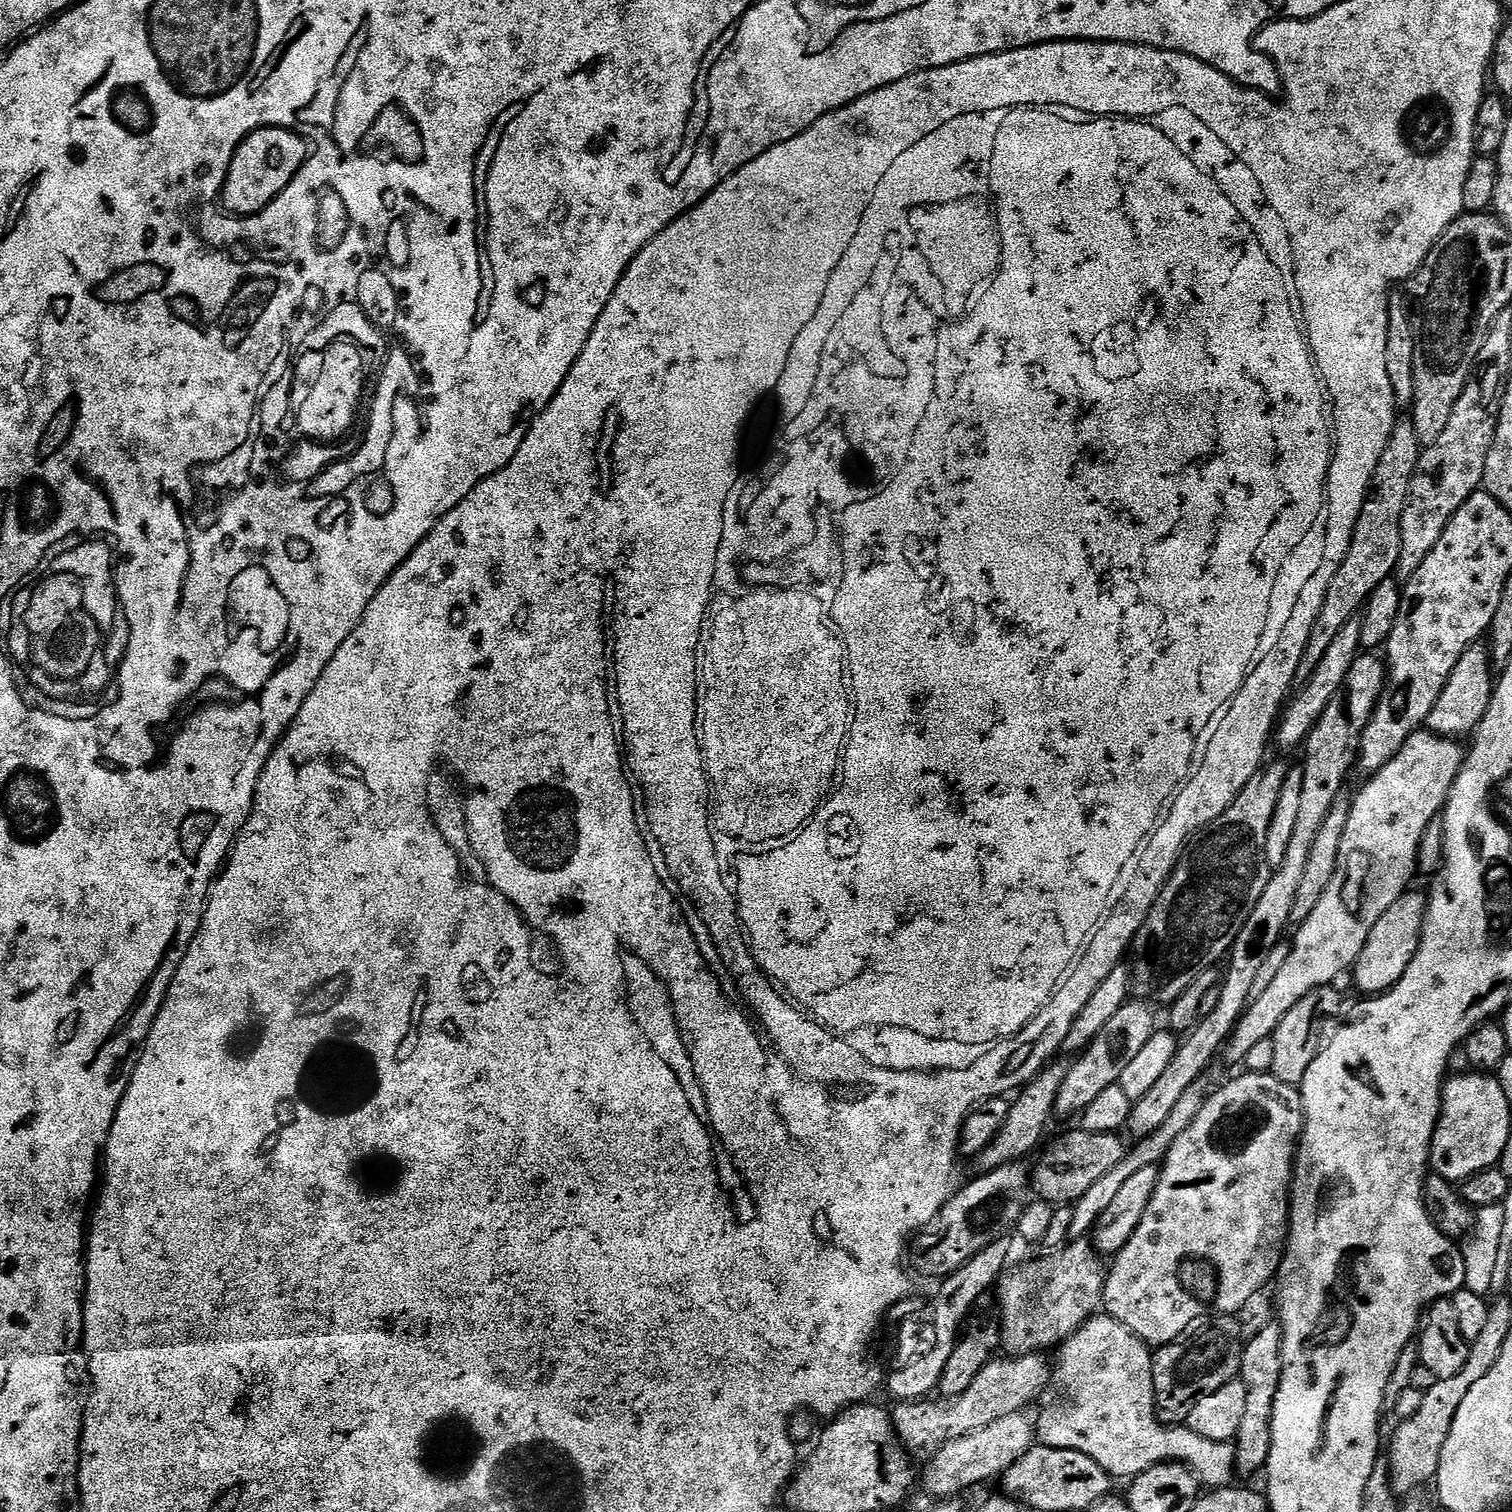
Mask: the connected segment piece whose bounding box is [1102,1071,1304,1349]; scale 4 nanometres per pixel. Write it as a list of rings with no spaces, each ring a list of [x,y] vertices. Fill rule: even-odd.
[[[1245,1071],[1244,1076],[1237,1080],[1232,1080],[1229,1084],[1224,1084],[1220,1089],[1213,1091],[1209,1095],[1208,1101],[1198,1110],[1198,1118],[1174,1138],[1170,1150],[1164,1156],[1160,1177],[1156,1183],[1154,1194],[1150,1198],[1150,1206],[1146,1206],[1146,1214],[1142,1214],[1142,1222],[1138,1222],[1138,1230],[1126,1242],[1126,1246],[1117,1252],[1107,1269],[1104,1278],[1104,1302],[1103,1311],[1109,1316],[1113,1316],[1122,1326],[1126,1326],[1136,1335],[1137,1341],[1143,1342],[1153,1349],[1161,1348],[1164,1344],[1174,1342],[1190,1326],[1190,1322],[1197,1320],[1197,1313],[1200,1307],[1193,1299],[1189,1299],[1181,1293],[1176,1284],[1176,1263],[1180,1261],[1180,1256],[1202,1256],[1212,1263],[1221,1274],[1220,1286],[1222,1294],[1220,1296],[1220,1309],[1227,1314],[1240,1314],[1240,1311],[1263,1290],[1264,1287],[1273,1283],[1274,1277],[1280,1271],[1280,1261],[1284,1259],[1284,1250],[1288,1242],[1290,1231],[1290,1193],[1292,1190],[1292,1178],[1294,1175],[1294,1161],[1298,1151],[1300,1137],[1304,1135],[1304,1101],[1299,1087],[1278,1082],[1275,1076],[1266,1072]]]

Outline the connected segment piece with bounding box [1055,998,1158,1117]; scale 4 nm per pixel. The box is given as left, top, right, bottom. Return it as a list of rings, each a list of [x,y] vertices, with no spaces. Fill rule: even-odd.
[[[1139,998],[1129,999],[1128,1003],[1122,1006],[1122,1010],[1118,1010],[1118,1014],[1114,1014],[1114,1018],[1110,1018],[1110,1022],[1106,1022],[1106,1026],[1092,1039],[1092,1043],[1076,1058],[1075,1063],[1072,1062],[1066,1074],[1066,1082],[1062,1082],[1062,1090],[1058,1090],[1058,1098],[1056,1099],[1055,1115],[1072,1116],[1083,1113],[1086,1106],[1090,1106],[1090,1102],[1094,1102],[1094,1098],[1098,1098],[1098,1094],[1102,1094],[1102,1090],[1106,1090],[1106,1086],[1114,1086],[1120,1083],[1120,1075],[1125,1066],[1146,1047],[1146,1042],[1150,1042],[1150,1038],[1158,1030],[1156,1024],[1156,1016],[1153,1005]]]

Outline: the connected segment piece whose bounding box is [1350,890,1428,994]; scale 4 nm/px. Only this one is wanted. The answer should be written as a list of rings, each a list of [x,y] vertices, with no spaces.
[[[1409,890],[1398,898],[1398,902],[1394,902],[1394,906],[1390,906],[1390,910],[1386,910],[1386,914],[1382,914],[1382,918],[1378,918],[1378,922],[1374,922],[1374,930],[1370,930],[1362,946],[1362,954],[1358,954],[1350,972],[1364,994],[1388,992],[1402,978],[1402,974],[1406,974],[1420,945],[1426,913],[1428,901],[1425,893]]]

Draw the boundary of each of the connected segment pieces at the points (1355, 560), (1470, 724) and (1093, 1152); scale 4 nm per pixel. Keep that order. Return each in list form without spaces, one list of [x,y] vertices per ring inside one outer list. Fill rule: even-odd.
[[[1408,418],[1397,419],[1390,434],[1390,442],[1386,442],[1386,450],[1382,450],[1382,458],[1378,458],[1378,466],[1372,475],[1371,492],[1358,514],[1350,550],[1326,590],[1322,610],[1310,630],[1307,644],[1304,645],[1296,671],[1297,685],[1303,686],[1308,681],[1318,662],[1322,662],[1322,657],[1326,655],[1326,649],[1334,643],[1334,638],[1338,638],[1342,626],[1357,619],[1367,605],[1369,596],[1395,573],[1398,554],[1402,550],[1402,514],[1421,451],[1422,445],[1418,442],[1415,424]]]
[[[1484,642],[1474,643],[1466,654],[1462,654],[1462,658],[1458,658],[1458,666],[1454,666],[1442,694],[1438,694],[1438,702],[1428,715],[1427,731],[1445,738],[1471,737],[1486,718],[1493,691],[1494,669],[1490,663],[1488,645]]]
[[[1083,1130],[1070,1132],[1061,1140],[1056,1140],[1048,1149],[1043,1149],[1044,1157],[1037,1162],[1036,1168],[1031,1169],[1030,1184],[1035,1195],[1053,1206],[1072,1206],[1076,1201],[1098,1182],[1098,1178],[1106,1178],[1114,1166],[1118,1166],[1124,1160],[1126,1144],[1115,1132],[1106,1134],[1094,1134]]]

